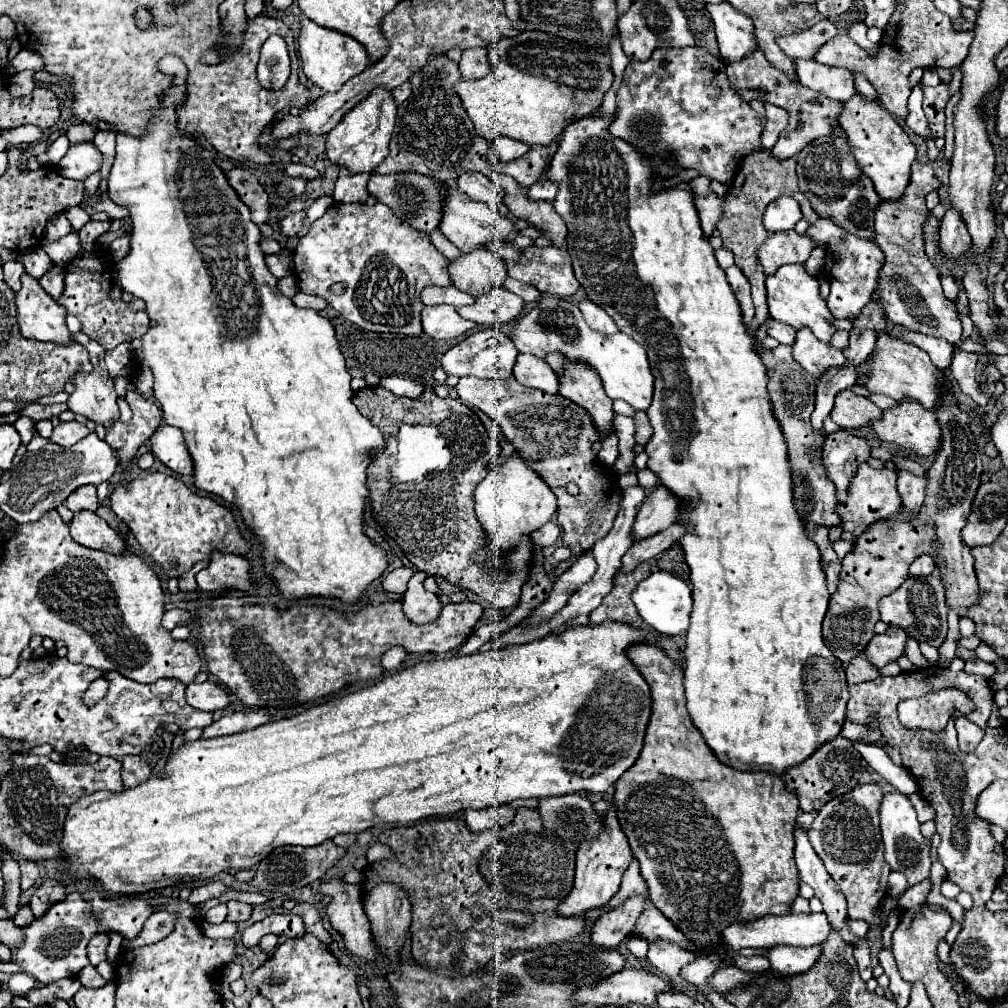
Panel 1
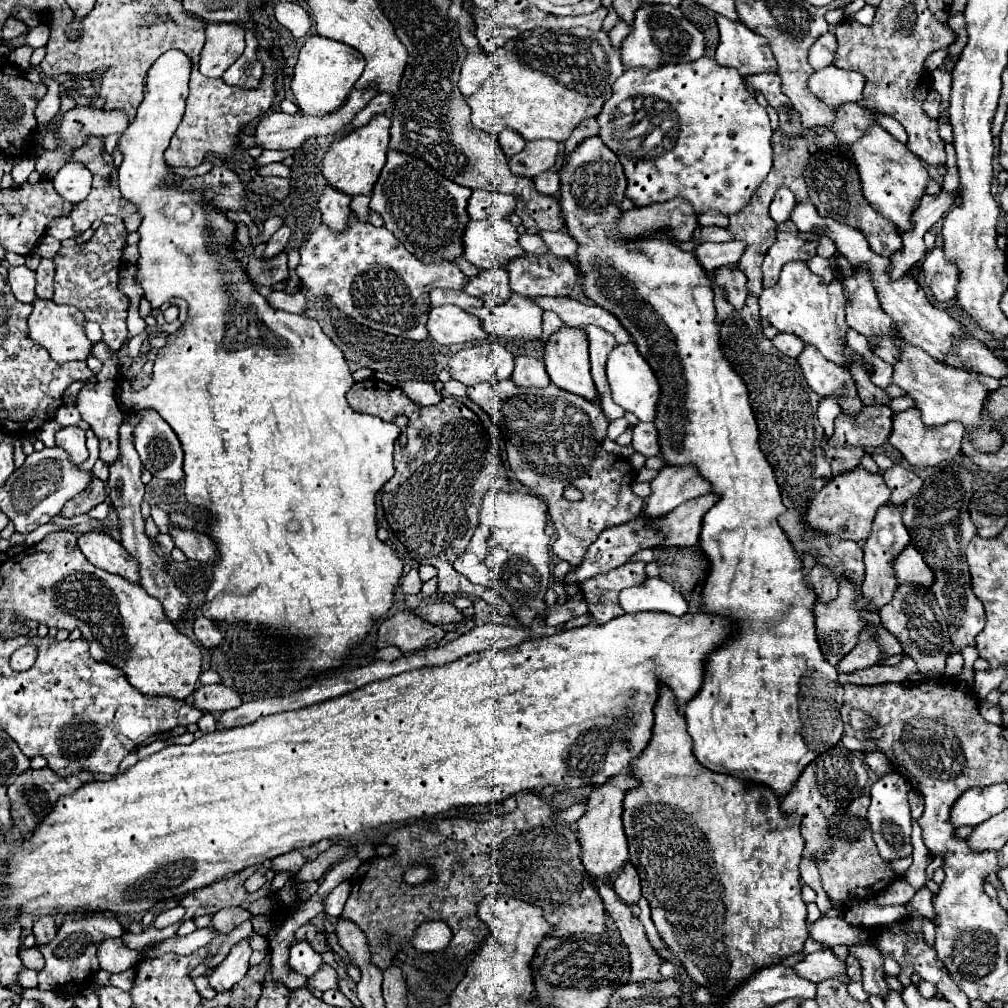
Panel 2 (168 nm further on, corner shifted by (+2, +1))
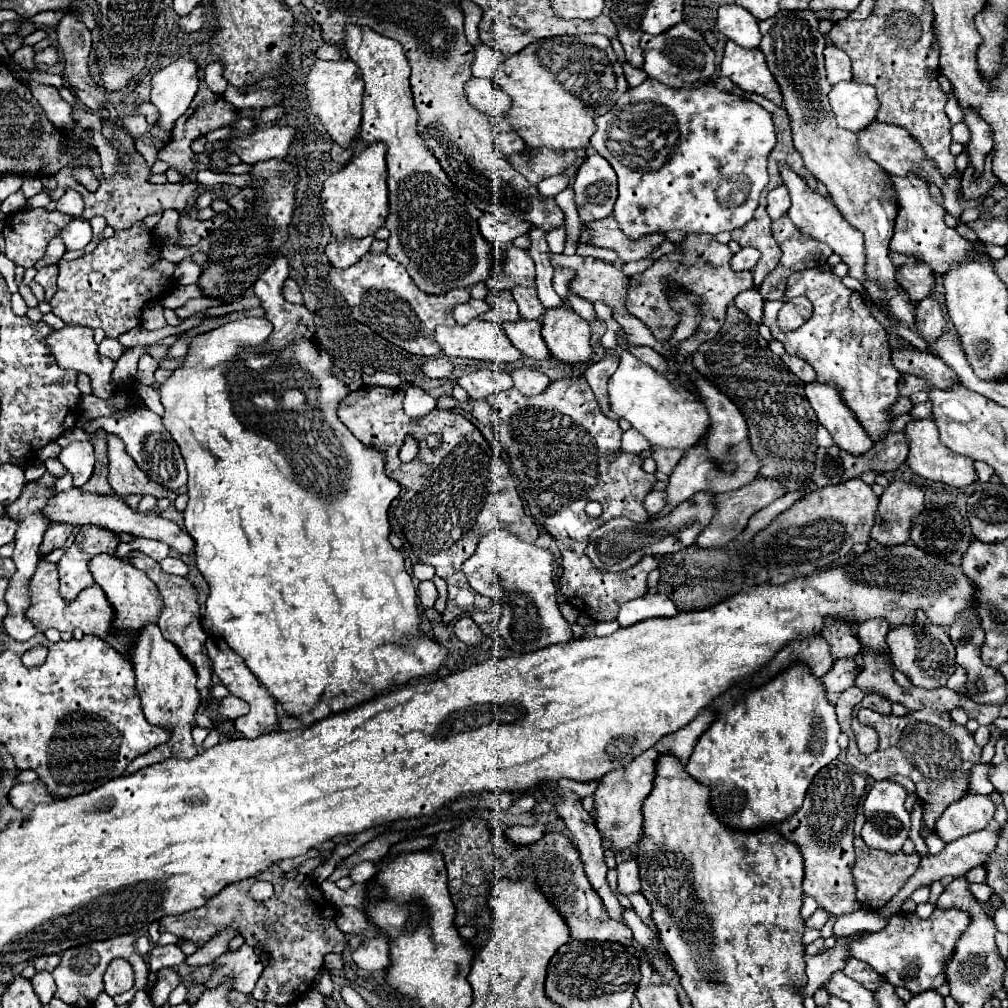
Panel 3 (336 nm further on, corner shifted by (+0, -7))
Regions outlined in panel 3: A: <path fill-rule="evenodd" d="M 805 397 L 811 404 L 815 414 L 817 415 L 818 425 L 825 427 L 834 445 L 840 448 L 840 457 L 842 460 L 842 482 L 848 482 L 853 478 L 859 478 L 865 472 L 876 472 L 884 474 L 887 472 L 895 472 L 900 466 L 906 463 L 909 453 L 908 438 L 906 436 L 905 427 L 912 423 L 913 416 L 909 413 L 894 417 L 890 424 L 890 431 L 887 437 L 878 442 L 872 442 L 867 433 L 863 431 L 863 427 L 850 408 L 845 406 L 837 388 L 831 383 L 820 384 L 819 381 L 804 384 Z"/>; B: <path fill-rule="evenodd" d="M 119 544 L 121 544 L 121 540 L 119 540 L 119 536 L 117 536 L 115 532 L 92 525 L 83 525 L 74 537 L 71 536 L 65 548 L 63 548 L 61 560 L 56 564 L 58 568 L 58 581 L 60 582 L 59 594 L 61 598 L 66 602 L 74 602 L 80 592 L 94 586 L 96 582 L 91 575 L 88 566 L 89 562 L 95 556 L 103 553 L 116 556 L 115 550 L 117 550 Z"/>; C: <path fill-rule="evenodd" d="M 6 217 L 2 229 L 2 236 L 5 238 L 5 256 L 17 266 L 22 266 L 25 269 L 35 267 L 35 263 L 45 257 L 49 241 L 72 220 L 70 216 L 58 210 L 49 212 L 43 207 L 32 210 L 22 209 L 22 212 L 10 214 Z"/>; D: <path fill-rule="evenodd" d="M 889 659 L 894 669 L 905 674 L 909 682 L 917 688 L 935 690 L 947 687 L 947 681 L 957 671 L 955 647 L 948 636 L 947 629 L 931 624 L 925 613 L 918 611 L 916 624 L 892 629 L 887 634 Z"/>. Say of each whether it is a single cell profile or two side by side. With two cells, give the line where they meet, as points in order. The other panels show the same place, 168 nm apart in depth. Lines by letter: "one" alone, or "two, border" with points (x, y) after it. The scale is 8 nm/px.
A: two, border (874, 443), (861, 455), (853, 455), (843, 450), (840, 451)
B: one
C: one
D: one

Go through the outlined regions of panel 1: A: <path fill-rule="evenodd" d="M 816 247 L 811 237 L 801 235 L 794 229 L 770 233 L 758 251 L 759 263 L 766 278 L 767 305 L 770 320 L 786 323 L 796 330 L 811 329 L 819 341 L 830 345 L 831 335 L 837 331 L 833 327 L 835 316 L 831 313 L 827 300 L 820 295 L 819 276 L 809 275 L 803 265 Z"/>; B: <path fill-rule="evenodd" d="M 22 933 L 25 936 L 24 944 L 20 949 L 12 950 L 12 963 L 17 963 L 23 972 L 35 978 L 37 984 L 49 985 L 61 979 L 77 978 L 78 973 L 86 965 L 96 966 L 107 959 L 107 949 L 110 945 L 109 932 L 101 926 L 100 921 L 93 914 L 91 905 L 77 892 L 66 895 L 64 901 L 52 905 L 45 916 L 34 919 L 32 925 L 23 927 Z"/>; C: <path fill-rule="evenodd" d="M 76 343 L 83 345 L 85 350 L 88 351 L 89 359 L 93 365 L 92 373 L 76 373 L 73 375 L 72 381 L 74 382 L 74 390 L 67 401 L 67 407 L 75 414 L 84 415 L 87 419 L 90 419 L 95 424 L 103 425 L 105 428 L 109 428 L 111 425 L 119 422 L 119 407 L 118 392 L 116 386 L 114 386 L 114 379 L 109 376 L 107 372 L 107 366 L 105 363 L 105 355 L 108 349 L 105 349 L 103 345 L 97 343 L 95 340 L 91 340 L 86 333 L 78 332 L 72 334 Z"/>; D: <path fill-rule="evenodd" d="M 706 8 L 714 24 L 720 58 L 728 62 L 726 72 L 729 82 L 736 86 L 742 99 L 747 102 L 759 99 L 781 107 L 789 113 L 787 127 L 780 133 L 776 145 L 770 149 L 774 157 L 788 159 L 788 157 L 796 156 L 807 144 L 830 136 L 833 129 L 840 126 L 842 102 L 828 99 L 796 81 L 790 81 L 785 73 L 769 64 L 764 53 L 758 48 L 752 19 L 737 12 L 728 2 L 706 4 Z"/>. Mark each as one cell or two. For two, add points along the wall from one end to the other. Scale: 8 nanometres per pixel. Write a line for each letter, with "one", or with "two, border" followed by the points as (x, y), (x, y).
A: two, border (802, 264), (783, 264), (775, 272), (767, 276)
B: two, border (106, 932), (98, 932), (86, 944), (86, 954), (90, 963)
C: one
D: two, border (758, 48), (740, 60), (728, 63)

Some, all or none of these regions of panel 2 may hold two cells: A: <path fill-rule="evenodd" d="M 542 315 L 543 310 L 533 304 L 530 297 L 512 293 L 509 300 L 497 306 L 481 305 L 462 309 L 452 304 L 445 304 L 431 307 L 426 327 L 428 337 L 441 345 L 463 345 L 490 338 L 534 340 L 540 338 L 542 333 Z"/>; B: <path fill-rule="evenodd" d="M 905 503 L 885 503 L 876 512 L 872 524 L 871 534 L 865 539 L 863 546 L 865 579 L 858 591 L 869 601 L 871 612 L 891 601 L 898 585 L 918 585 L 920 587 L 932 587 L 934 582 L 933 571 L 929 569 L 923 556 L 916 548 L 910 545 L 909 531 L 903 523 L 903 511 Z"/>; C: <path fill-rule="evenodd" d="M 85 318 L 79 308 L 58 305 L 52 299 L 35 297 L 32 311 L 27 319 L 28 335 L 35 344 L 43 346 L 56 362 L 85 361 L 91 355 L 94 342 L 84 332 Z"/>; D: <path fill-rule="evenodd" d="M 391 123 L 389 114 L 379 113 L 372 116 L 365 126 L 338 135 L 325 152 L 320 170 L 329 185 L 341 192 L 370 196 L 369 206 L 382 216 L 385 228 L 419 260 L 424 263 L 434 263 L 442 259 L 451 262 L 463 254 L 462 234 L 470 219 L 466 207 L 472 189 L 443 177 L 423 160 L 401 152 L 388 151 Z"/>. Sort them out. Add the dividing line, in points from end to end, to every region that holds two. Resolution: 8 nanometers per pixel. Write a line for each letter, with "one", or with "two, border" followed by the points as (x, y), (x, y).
A: two, border (464, 311), (473, 315), (491, 337)
B: two, border (909, 545), (894, 560), (894, 572), (898, 584)
C: one
D: two, border (388, 151), (385, 163), (372, 185), (370, 197)

